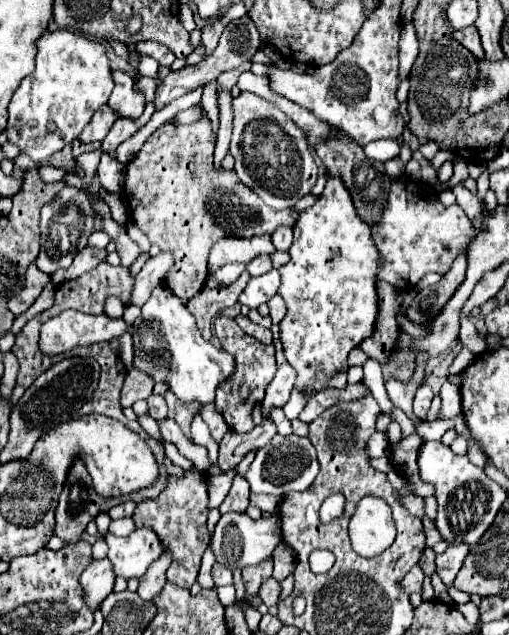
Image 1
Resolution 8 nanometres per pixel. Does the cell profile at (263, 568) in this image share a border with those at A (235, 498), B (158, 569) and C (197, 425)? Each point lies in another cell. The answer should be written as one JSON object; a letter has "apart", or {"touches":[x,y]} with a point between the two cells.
{"A":"apart","B":"apart","C":"apart"}

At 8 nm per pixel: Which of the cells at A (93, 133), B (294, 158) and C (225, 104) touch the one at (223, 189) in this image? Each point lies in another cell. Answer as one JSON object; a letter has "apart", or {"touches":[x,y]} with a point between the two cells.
{"A":"apart","B":{"touches":[257,194]},"C":{"touches":[214,153]}}

